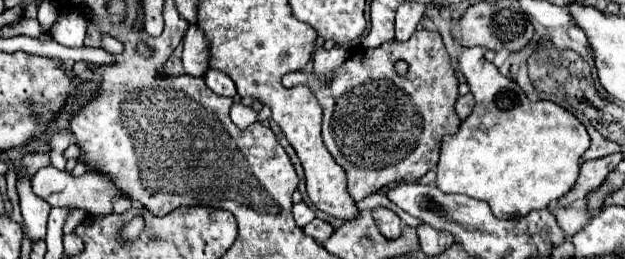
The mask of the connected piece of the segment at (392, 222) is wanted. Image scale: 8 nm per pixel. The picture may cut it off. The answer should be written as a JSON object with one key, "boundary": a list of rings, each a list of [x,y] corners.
{"boundary":[[[378,207],[378,209],[372,211],[372,215],[374,215],[374,221],[376,221],[380,233],[382,233],[386,239],[396,239],[396,237],[402,233],[404,223],[400,221],[400,217],[398,217],[394,211],[390,211],[390,209],[386,209],[386,207]]]}

